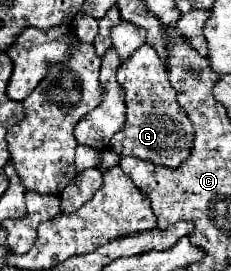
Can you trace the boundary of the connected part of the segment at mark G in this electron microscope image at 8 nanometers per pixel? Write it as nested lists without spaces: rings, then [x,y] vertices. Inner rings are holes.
[[[146,43],[136,49],[118,67],[118,83],[126,91],[126,125],[112,137],[110,147],[118,151],[118,155],[132,155],[166,167],[178,167],[192,147],[192,125],[176,101],[176,91],[156,51]]]

